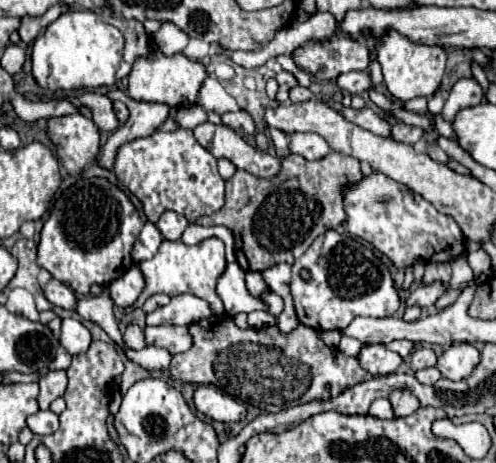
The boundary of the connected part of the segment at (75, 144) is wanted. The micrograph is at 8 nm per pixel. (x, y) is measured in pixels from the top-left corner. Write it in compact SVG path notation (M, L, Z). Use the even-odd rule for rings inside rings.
M75 112L61 118L49 118L47 132L59 146L61 166L71 174L79 176L85 166L93 164L99 154L99 130L91 118Z

